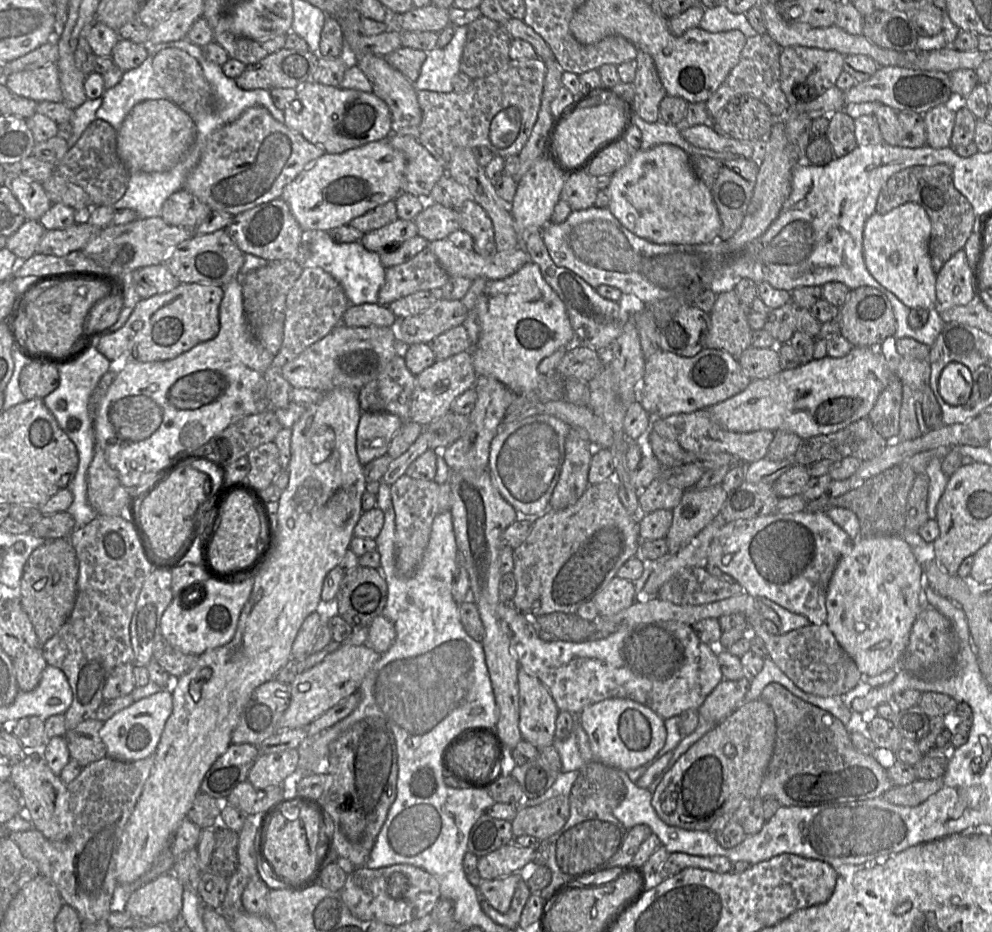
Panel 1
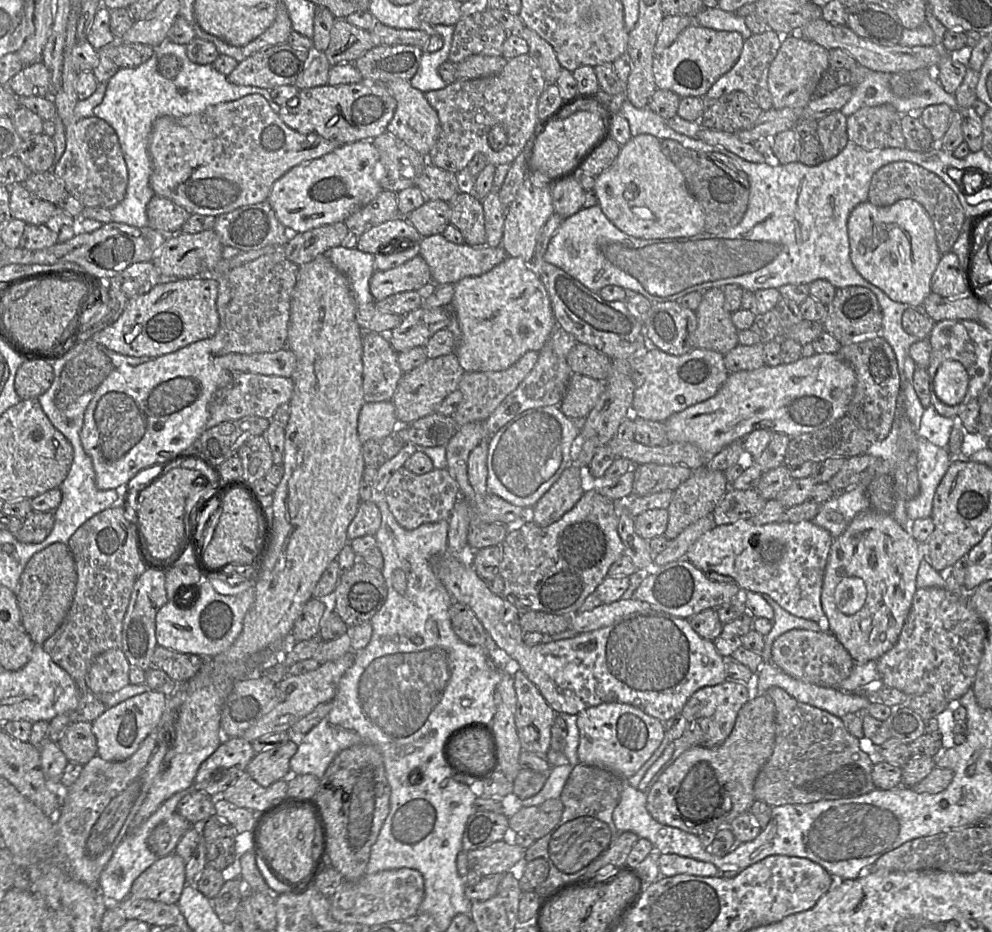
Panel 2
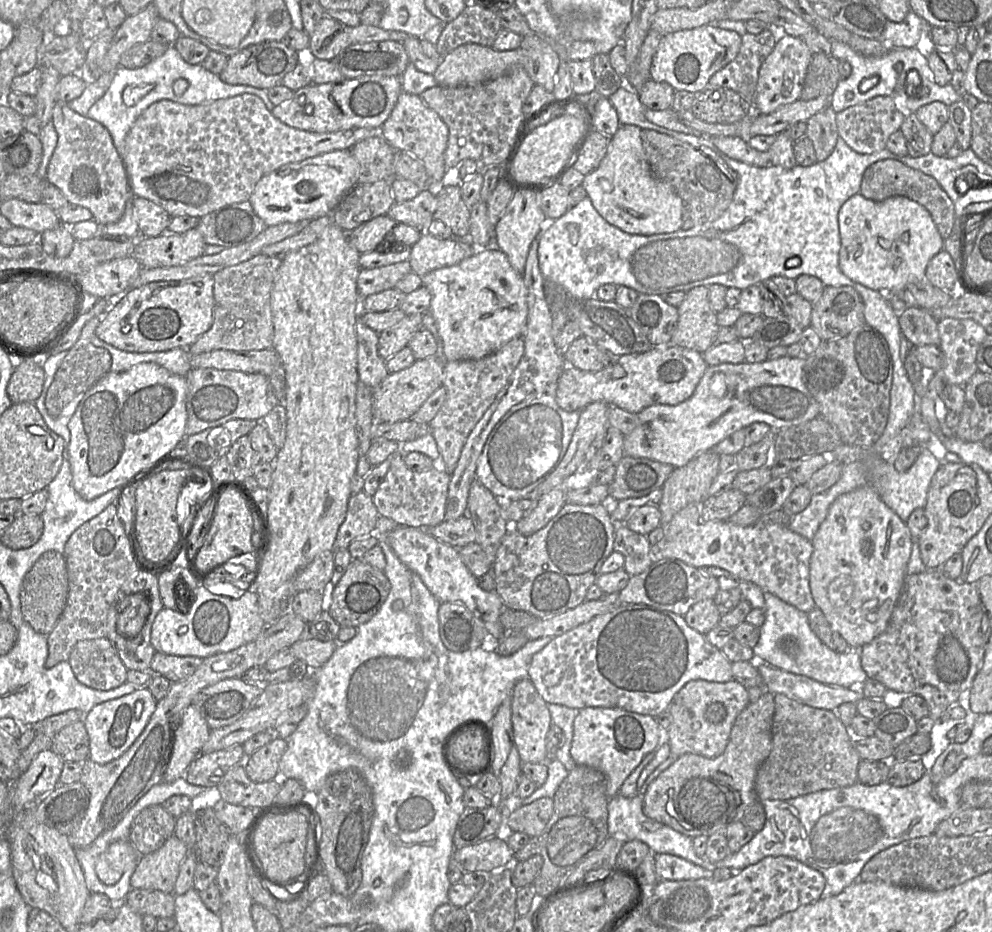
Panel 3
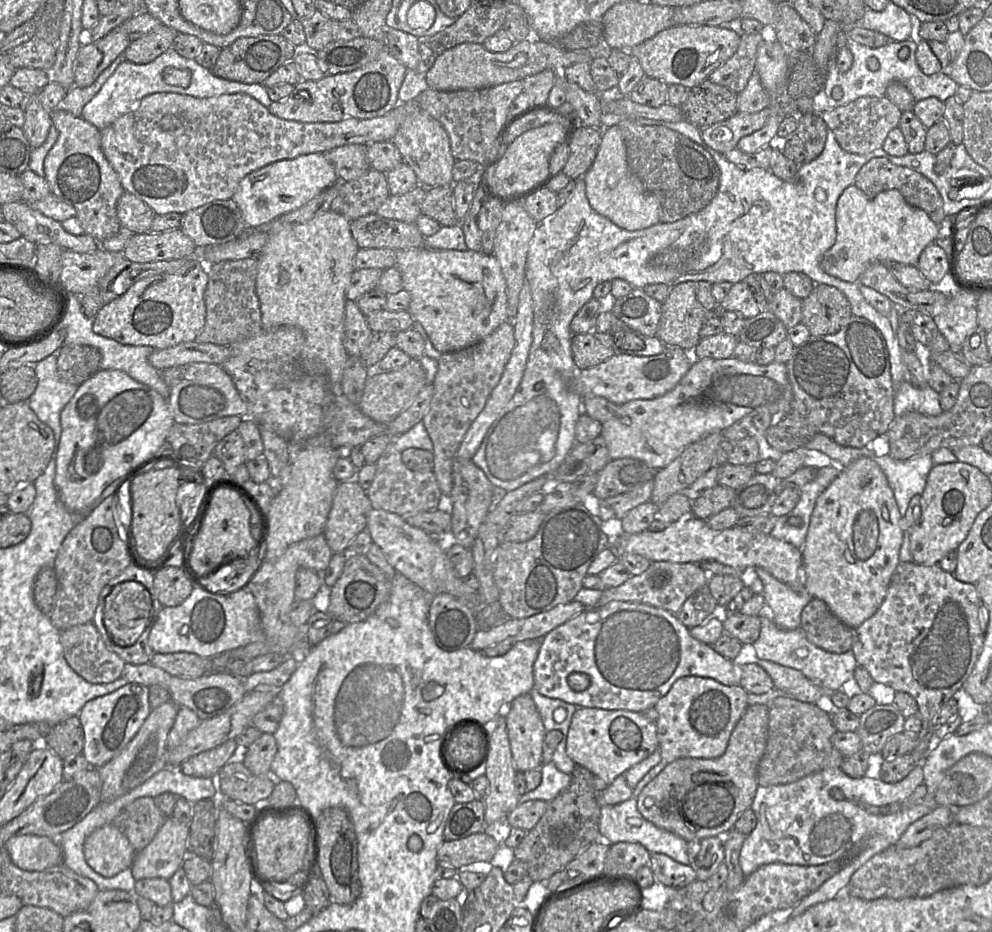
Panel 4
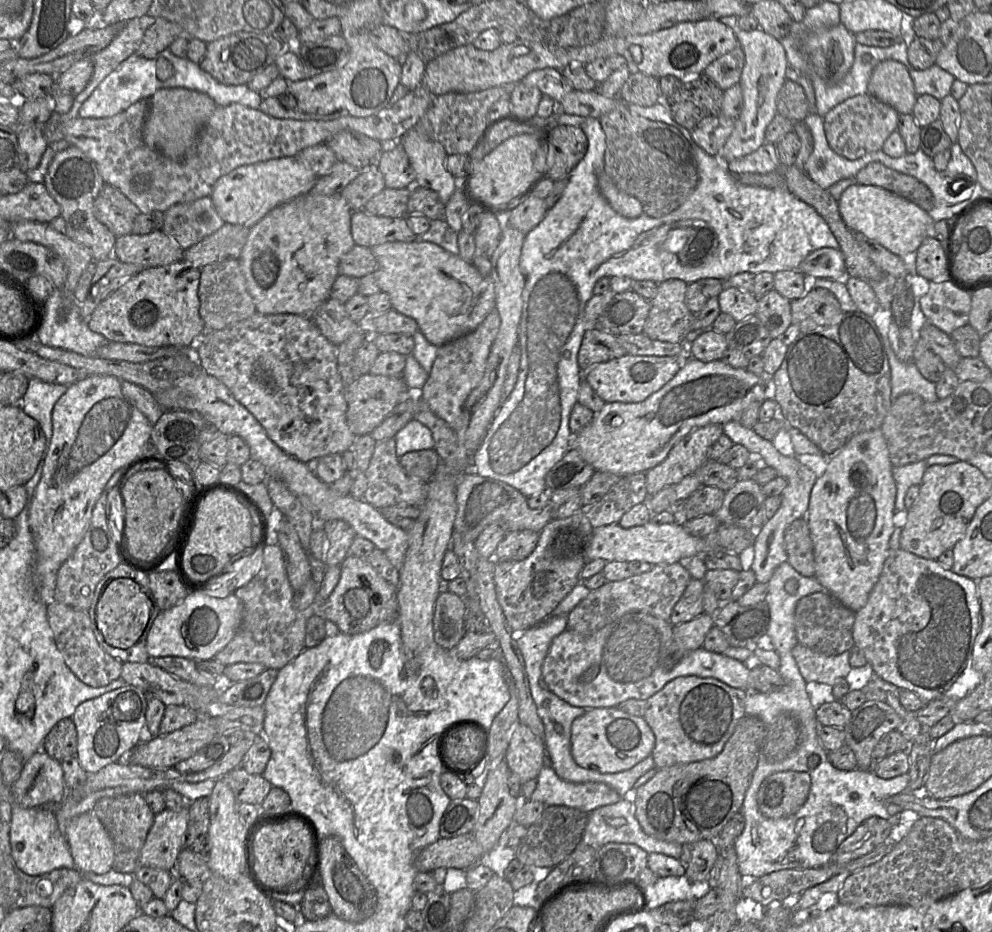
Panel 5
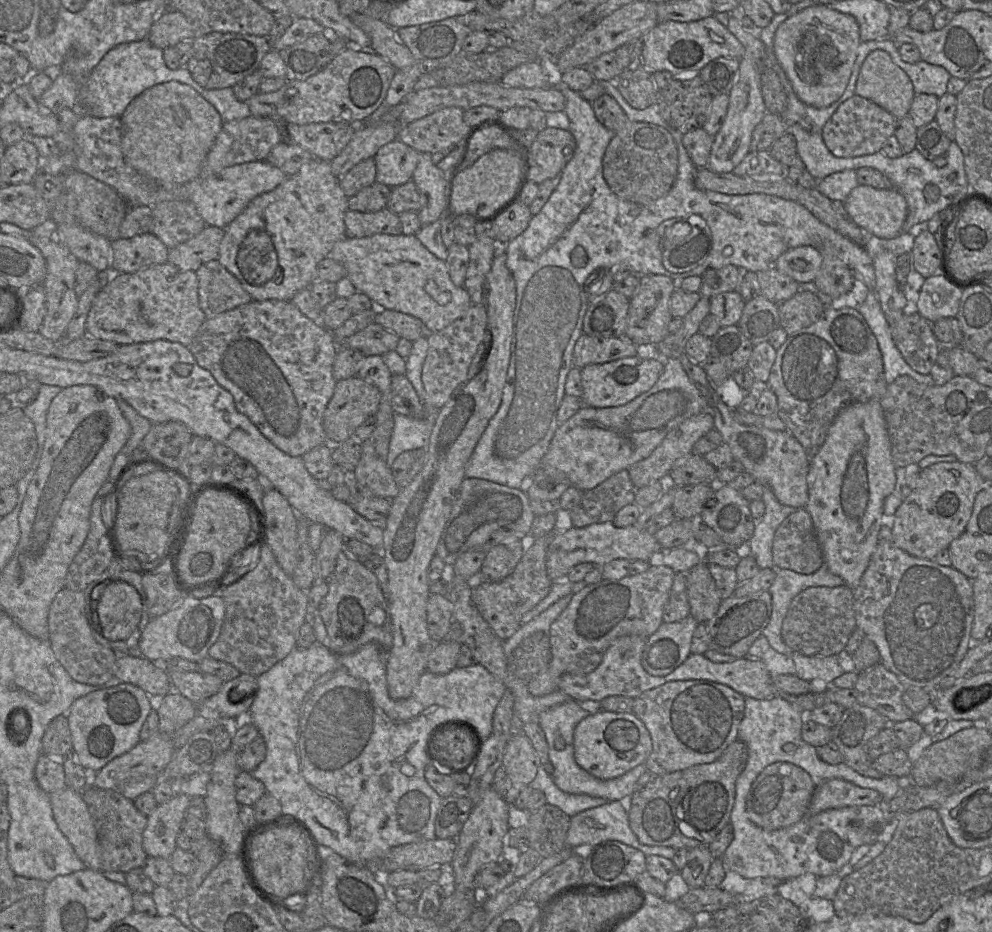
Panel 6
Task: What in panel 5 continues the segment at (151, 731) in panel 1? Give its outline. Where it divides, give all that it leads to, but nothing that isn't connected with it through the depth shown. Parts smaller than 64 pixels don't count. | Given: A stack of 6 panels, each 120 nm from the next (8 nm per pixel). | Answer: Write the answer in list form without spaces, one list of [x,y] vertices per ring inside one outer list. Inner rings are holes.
[[[133,685],[79,704],[72,715],[77,730],[77,758],[88,774],[119,762],[144,738],[150,694]]]

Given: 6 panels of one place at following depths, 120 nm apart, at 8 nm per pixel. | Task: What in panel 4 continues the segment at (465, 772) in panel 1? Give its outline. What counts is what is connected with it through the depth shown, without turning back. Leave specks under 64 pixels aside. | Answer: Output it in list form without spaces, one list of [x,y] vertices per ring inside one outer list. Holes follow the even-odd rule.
[[[463,719],[452,725],[453,729],[448,731],[448,735],[446,736],[444,743],[443,743],[443,750],[442,753],[445,759],[453,766],[457,768],[469,768],[474,766],[481,758],[483,754],[484,748],[484,738],[482,733],[474,726],[465,723],[466,720]]]

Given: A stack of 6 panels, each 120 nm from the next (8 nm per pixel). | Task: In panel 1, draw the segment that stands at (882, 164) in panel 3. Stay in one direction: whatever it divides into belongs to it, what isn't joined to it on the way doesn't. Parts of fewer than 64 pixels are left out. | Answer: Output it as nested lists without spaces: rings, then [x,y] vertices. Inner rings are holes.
[[[947,164],[911,166],[893,174],[882,187],[876,212],[885,214],[906,202],[923,207],[931,222],[929,255],[932,268],[938,274],[945,263],[964,246],[971,236],[976,215],[969,201],[955,188],[953,169]]]

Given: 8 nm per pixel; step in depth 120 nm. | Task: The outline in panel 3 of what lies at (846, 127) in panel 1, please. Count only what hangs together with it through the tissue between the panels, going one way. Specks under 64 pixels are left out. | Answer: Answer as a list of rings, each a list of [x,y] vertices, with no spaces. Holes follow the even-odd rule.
[[[830,106],[811,116],[807,122],[806,136],[812,141],[817,161],[828,158],[839,138],[836,114]]]

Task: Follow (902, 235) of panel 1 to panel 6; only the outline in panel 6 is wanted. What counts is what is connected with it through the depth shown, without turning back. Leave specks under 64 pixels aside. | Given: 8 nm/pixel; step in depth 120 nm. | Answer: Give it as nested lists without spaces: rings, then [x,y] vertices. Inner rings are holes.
[[[869,185],[855,187],[845,201],[845,214],[870,238],[892,239],[898,236],[905,224],[908,206],[902,194],[896,189],[877,189]],[[798,246],[781,254],[774,268],[800,283],[813,282],[822,264],[821,252],[813,246]]]

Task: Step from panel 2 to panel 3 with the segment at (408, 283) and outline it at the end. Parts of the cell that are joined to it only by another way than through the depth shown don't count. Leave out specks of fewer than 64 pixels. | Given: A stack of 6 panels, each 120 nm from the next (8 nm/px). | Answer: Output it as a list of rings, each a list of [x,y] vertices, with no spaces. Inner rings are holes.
[[[408,260],[373,269],[360,269],[357,291],[361,299],[395,288],[396,284],[412,272]]]

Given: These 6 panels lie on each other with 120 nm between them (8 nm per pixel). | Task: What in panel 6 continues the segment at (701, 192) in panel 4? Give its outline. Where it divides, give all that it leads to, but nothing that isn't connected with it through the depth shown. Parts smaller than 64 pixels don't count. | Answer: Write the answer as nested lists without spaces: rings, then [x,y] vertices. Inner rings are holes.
[[[602,94],[591,105],[598,121],[615,133],[602,161],[603,176],[610,189],[618,197],[641,205],[665,196],[678,174],[678,149],[669,131],[653,123],[631,121],[609,94]]]

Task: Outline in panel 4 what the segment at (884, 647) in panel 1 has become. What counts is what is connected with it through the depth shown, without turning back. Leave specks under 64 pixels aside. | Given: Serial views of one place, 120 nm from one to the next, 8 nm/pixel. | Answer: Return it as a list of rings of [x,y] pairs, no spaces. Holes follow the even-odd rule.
[[[867,457],[859,458],[845,466],[837,475],[837,477],[816,499],[806,533],[806,540],[803,547],[801,548],[802,562],[805,573],[805,590],[812,596],[812,598],[817,598],[825,602],[831,613],[851,629],[857,628],[865,620],[873,616],[882,604],[887,594],[891,576],[900,562],[899,551],[904,536],[904,530],[900,526],[900,520],[901,514],[886,476],[884,475],[879,465]]]

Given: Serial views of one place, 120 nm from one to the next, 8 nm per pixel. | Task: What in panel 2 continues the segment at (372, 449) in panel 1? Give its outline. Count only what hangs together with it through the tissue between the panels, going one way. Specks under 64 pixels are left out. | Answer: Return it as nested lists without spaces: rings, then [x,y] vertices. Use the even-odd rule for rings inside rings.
[[[391,401],[365,402],[361,407],[358,417],[358,438],[361,443],[367,440],[380,442],[386,436],[394,432],[399,426],[396,417],[395,407]]]

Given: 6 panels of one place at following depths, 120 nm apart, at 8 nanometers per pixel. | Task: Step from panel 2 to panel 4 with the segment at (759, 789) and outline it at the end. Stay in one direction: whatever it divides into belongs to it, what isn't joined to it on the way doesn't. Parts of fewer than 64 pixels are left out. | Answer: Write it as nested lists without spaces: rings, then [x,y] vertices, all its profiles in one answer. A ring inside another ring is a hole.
[[[791,697],[774,699],[769,705],[768,735],[764,754],[757,767],[757,785],[769,787],[790,784],[828,768],[840,768],[844,757],[832,744],[835,732],[830,714],[815,704],[797,701]]]

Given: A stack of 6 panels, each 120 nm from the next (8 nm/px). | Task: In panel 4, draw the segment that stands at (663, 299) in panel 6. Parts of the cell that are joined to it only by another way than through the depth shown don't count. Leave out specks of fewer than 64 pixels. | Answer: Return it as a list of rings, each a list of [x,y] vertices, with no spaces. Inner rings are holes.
[[[697,282],[679,283],[661,304],[661,319],[656,337],[668,347],[681,350],[695,348],[699,331],[707,319],[707,313],[696,297]]]

